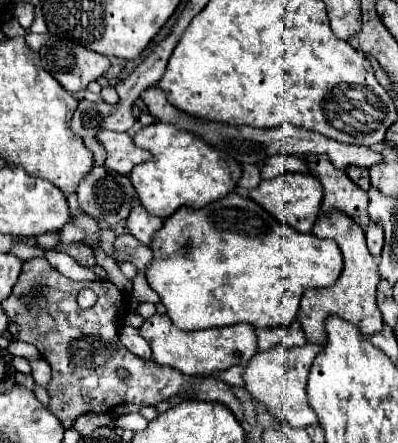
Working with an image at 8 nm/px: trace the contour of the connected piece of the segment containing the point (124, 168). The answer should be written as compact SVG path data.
M102 130L100 134L96 134L96 140L106 148L106 152L108 152L106 166L112 172L128 176L136 164L146 162L150 158L150 152L136 148L132 138L126 132L118 134L118 132Z

